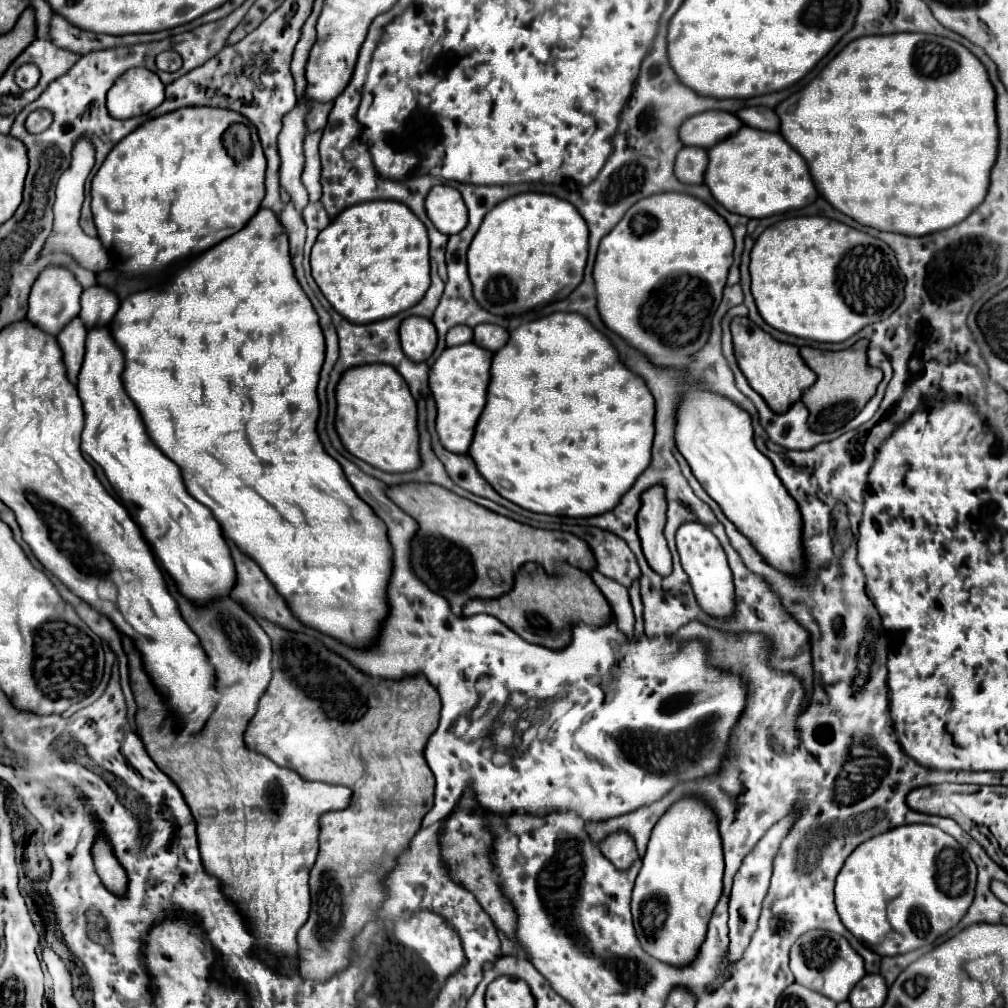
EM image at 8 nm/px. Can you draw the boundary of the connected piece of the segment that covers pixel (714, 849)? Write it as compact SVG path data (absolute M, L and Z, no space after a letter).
M684 798L684 802L676 802L676 806L672 806L672 810L668 810L668 814L664 814L664 818L660 818L652 830L646 856L642 860L642 870L632 892L632 918L642 950L652 958L676 968L688 966L696 960L700 944L706 938L712 910L722 894L724 858L716 822L718 818L712 808L708 808L704 802L696 802L696 798Z

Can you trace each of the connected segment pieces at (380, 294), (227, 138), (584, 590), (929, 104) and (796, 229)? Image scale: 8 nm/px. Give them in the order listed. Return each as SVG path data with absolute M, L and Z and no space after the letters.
M360 202L342 210L318 234L310 264L316 284L340 316L356 324L384 320L414 306L428 290L428 232L402 202Z
M188 106L146 120L144 126L138 126L114 146L92 178L92 214L98 238L116 258L116 270L124 274L162 274L170 264L200 254L246 226L260 210L264 172L262 148L252 140L248 118L238 112Z
M558 564L556 574L548 576L544 572L530 572L528 568L520 568L516 572L514 588L500 598L476 598L464 604L464 616L474 614L490 614L514 630L520 638L530 644L546 646L546 648L564 648L570 642L570 628L576 622L588 622L594 626L602 626L610 622L612 608L592 578L568 564Z
M886 34L862 36L844 46L814 80L810 80L800 92L794 92L786 100L782 100L774 110L780 118L778 132L796 152L800 152L800 156L804 156L816 190L826 202L830 202L836 210L850 216L858 224L884 232L920 236L918 232L932 234L962 222L962 218L966 218L984 200L984 190L988 190L988 170L992 170L992 162L996 162L994 98L996 94L992 94L992 84L988 82L988 74L982 62L976 60L976 56L962 44L932 34Z
M794 216L794 218L784 218L776 224L772 224L770 228L766 228L758 236L758 240L754 242L754 248L750 252L750 278L752 278L752 296L756 300L756 308L768 326L772 326L780 332L786 332L786 334L794 334L798 338L816 340L816 342L842 342L842 340L854 336L864 326L888 318L888 314L892 314L892 310L896 310L896 306L900 306L900 302L904 298L904 274L898 268L892 248L888 244L880 242L878 238L868 236L866 232L854 230L854 228L850 228L842 222L830 220L826 216Z

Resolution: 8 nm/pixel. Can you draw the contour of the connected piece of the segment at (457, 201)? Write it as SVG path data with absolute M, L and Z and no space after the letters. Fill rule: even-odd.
M432 186L426 196L426 214L442 234L458 234L468 222L468 210L460 192L452 186Z

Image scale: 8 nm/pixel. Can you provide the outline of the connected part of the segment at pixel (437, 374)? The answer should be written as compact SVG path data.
M474 342L460 344L446 348L440 358L434 362L434 366L428 370L428 386L436 400L436 432L442 442L442 446L448 452L454 454L466 454L472 430L476 428L476 422L484 410L486 402L486 388L490 382L490 362L492 352L480 350Z

